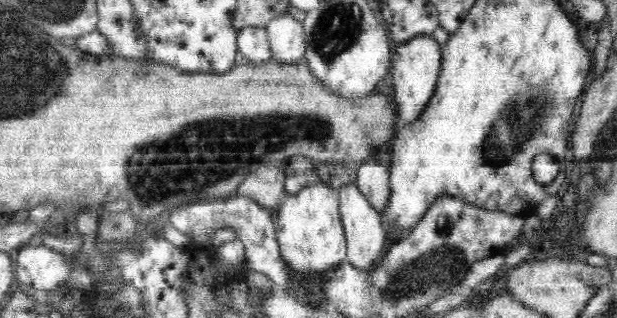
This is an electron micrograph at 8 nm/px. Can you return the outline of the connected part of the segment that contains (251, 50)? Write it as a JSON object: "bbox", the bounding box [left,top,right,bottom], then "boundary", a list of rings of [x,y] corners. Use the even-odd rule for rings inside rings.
{"bbox":[237,27,274,64],"boundary":[[[264,27],[239,30],[237,44],[239,53],[248,62],[261,64],[274,60]]]}

